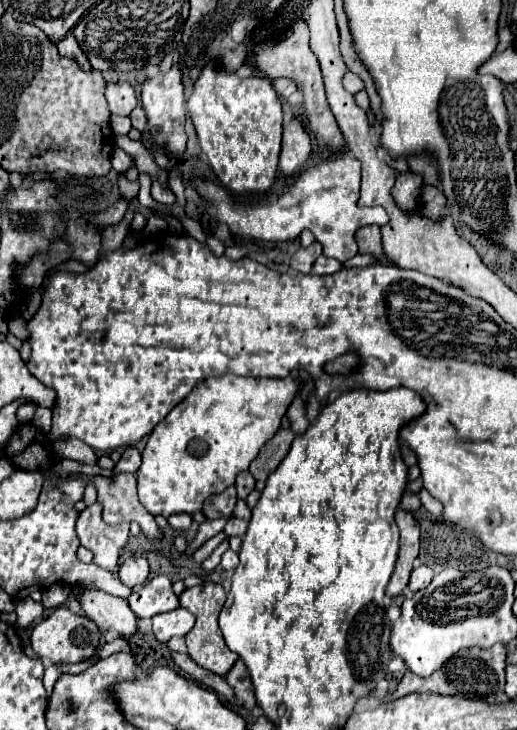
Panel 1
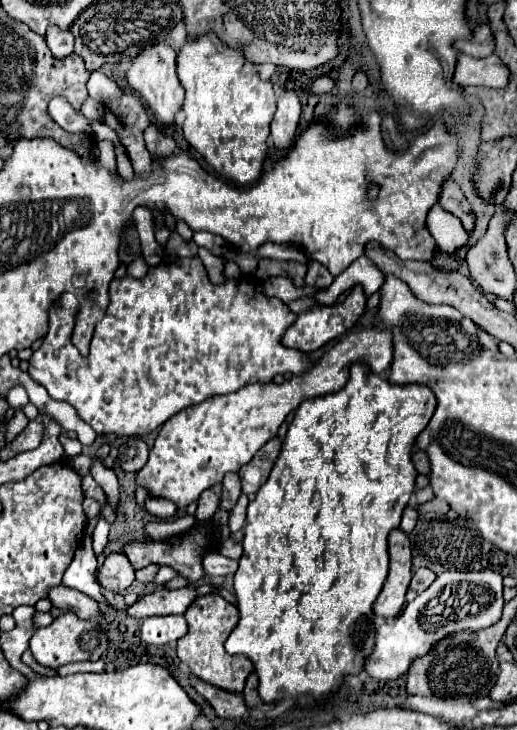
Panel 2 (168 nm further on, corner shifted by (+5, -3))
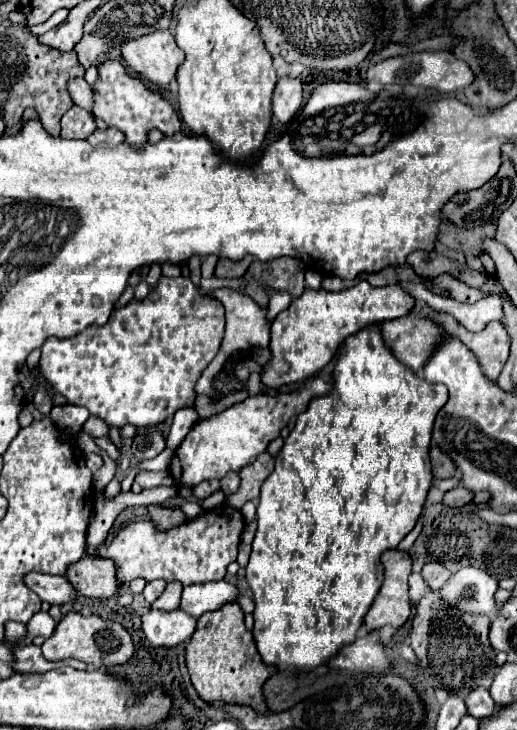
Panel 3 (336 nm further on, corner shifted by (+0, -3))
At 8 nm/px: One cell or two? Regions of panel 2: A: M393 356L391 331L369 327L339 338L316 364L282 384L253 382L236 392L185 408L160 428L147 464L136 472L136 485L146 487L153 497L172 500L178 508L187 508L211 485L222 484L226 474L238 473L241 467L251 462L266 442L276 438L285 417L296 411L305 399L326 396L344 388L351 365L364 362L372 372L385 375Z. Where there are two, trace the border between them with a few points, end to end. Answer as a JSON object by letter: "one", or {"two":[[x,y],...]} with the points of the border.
{"A":"one"}

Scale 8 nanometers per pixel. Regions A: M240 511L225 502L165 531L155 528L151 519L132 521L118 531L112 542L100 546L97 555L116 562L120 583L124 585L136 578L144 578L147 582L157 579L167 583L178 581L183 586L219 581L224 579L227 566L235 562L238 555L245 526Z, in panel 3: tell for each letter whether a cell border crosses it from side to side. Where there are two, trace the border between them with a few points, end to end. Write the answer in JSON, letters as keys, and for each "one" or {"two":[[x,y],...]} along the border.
{"A":"one"}

